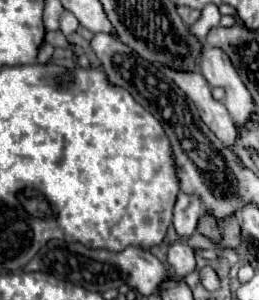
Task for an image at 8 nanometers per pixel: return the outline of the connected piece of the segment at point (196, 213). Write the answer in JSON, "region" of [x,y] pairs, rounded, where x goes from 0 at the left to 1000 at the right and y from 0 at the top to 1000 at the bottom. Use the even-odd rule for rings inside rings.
{"region":[[[691,643],[683,677],[676,677],[676,717],[668,717],[668,750],[676,750],[683,783],[707,797],[730,797],[753,777],[776,723],[784,723],[784,690],[768,663]]]}

